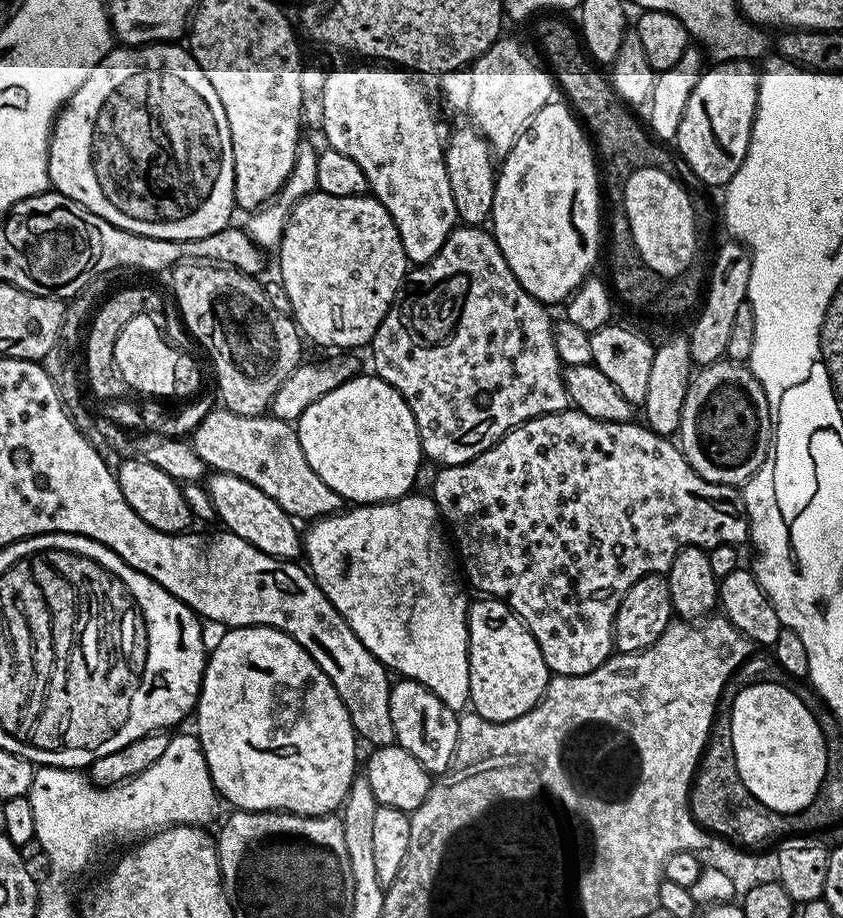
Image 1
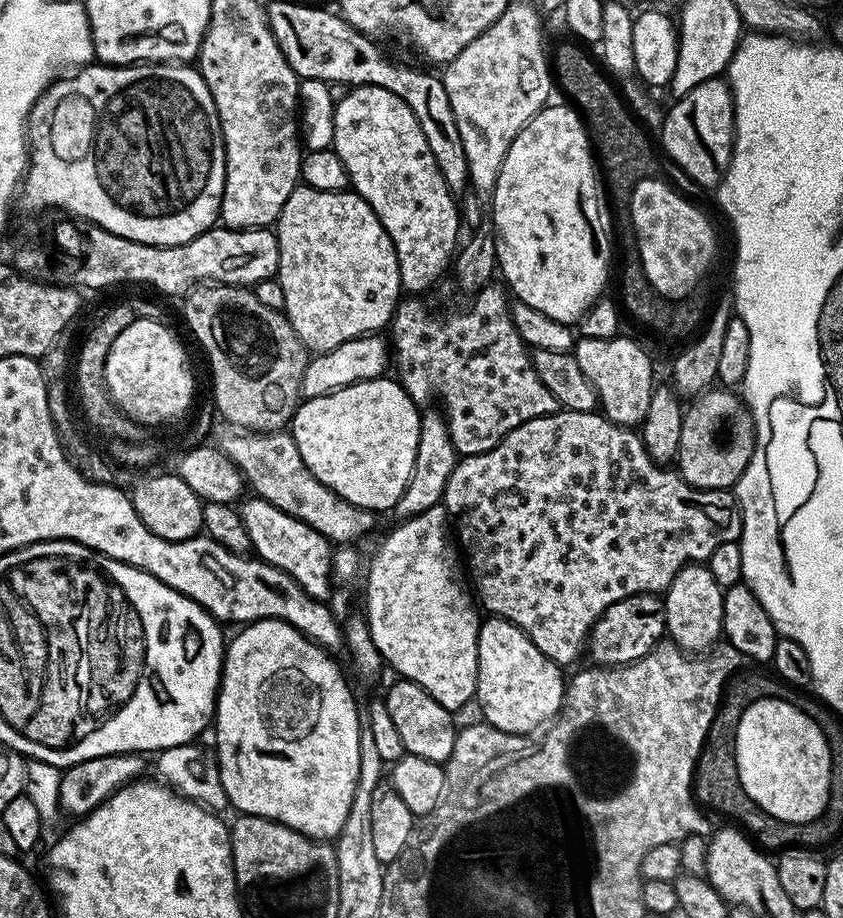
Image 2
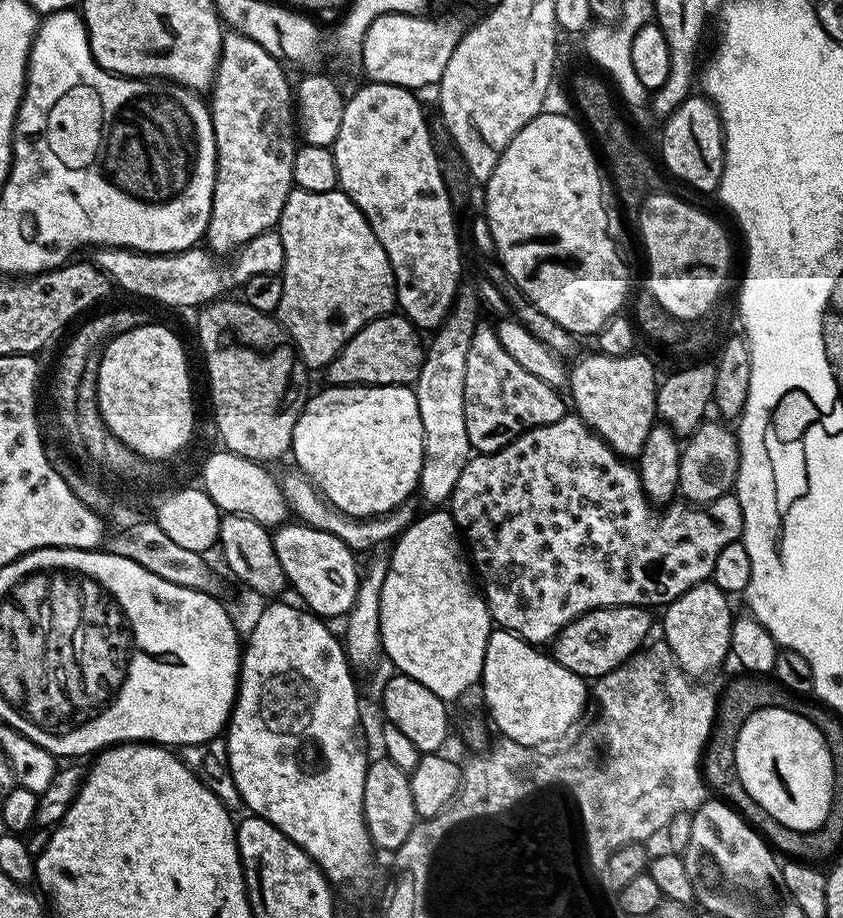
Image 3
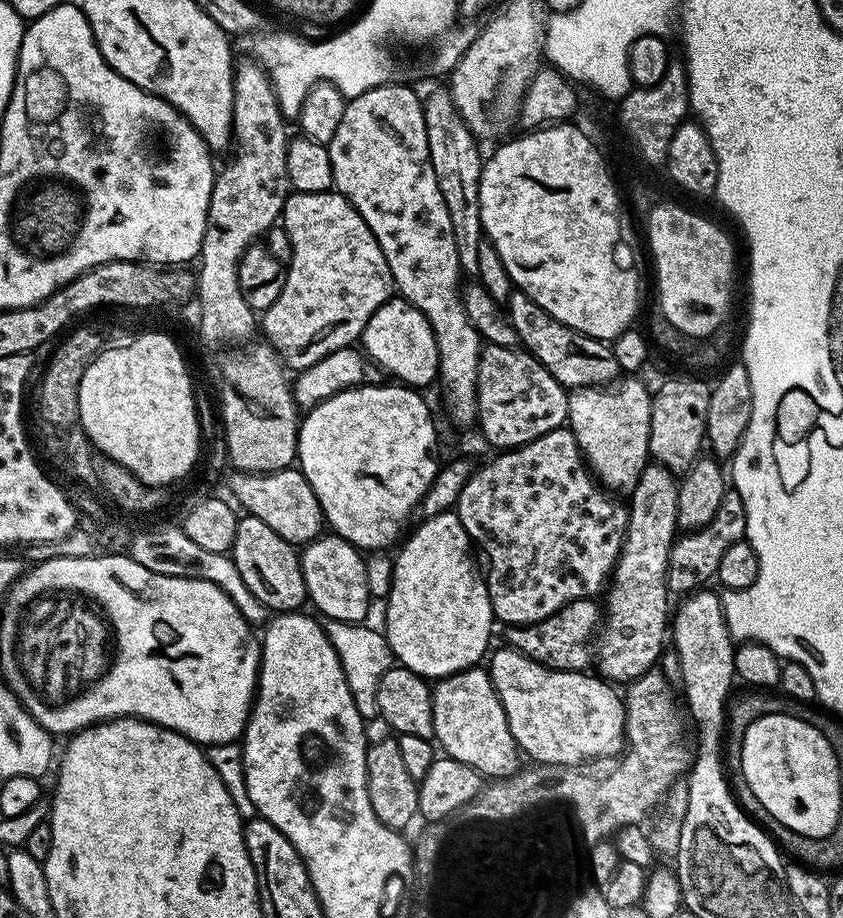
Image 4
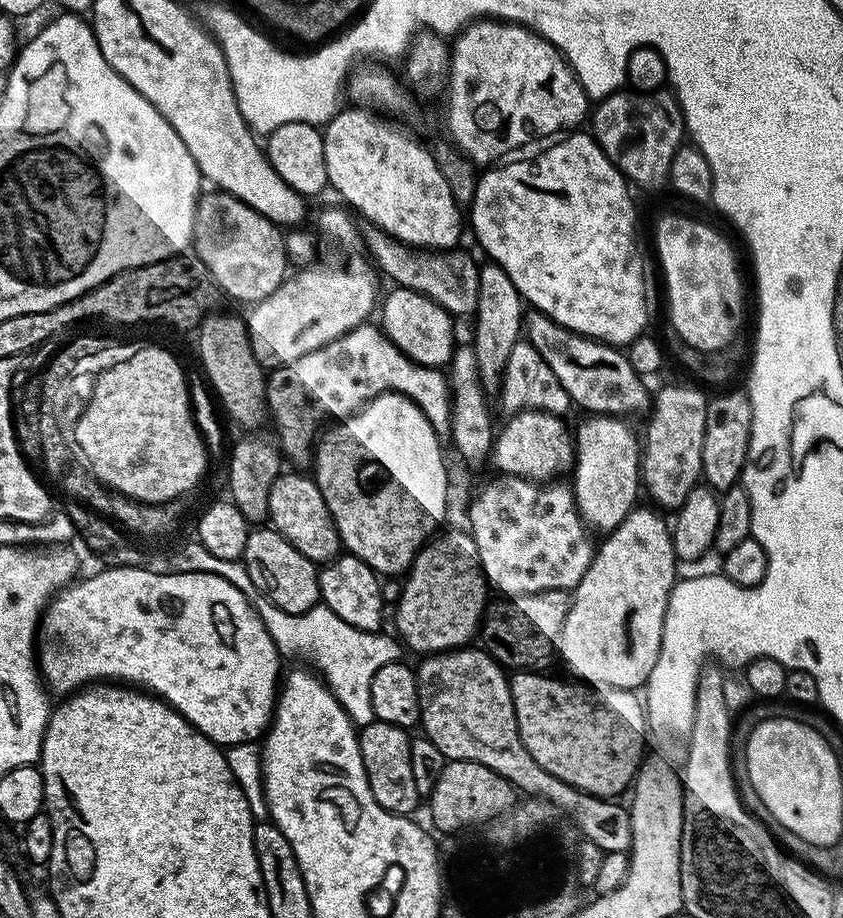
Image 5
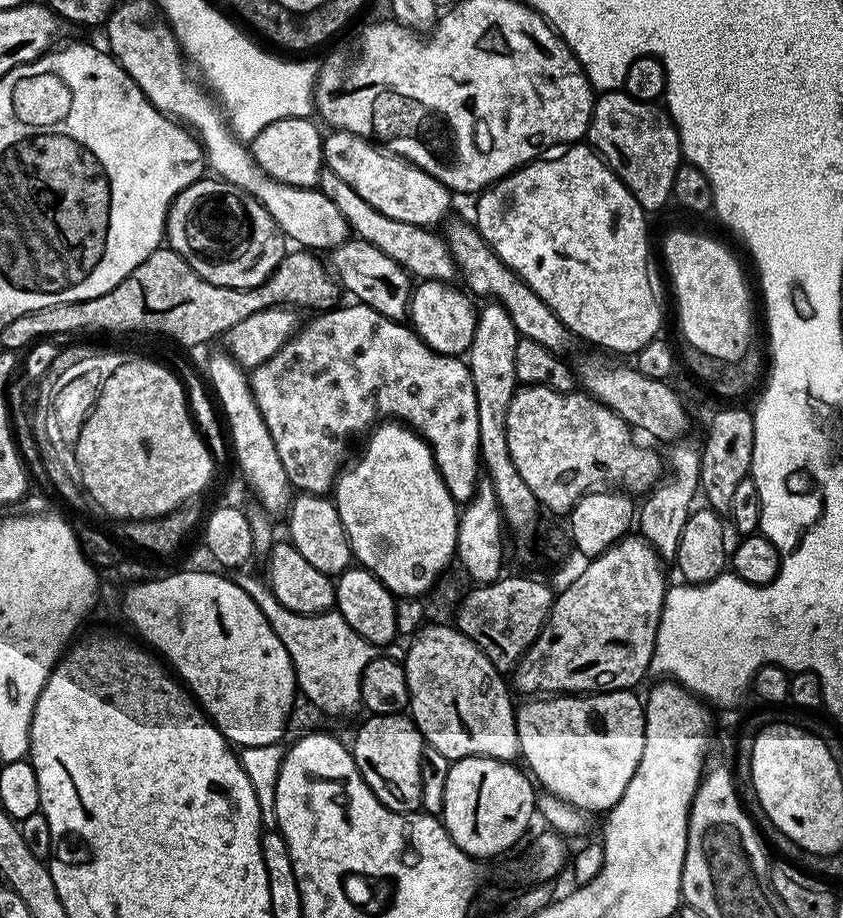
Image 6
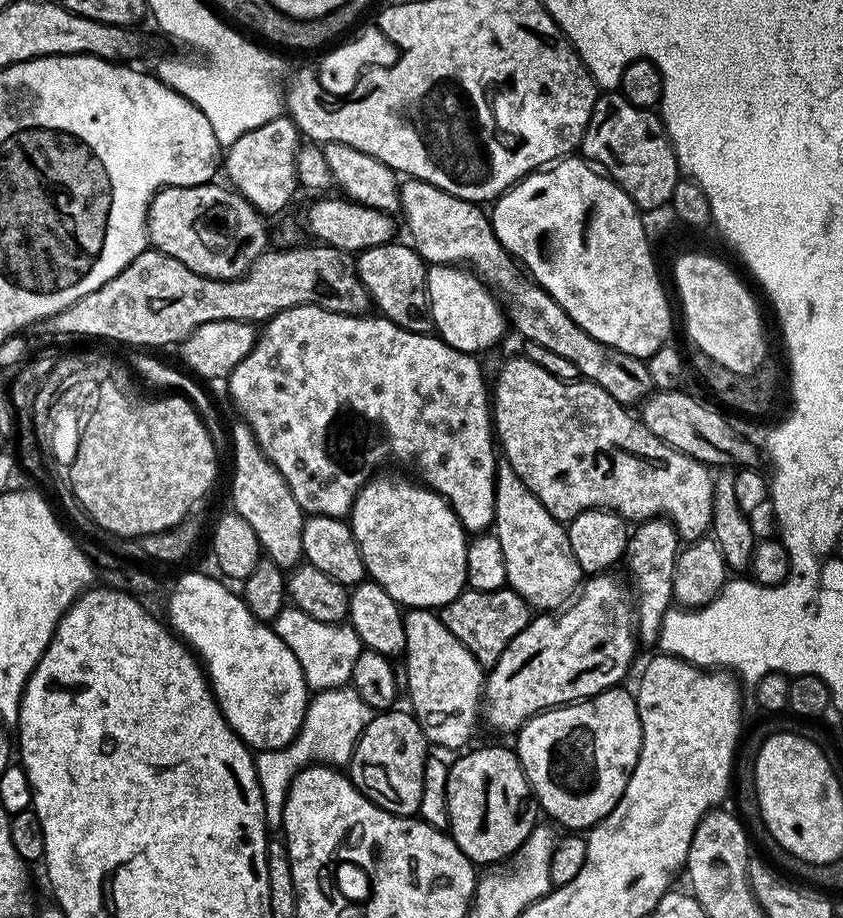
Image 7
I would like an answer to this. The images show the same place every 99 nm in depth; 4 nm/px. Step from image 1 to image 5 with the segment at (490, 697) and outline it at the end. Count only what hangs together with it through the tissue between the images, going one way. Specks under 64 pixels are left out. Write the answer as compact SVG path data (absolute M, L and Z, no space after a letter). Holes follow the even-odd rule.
M520 670L508 682L518 730L526 750L530 750L534 762L538 762L542 770L562 778L562 782L574 786L581 794L601 798L619 797L619 792L633 783L645 755L646 713L641 697L630 688L585 686L580 682L555 680L552 676L544 675L548 674L536 670Z

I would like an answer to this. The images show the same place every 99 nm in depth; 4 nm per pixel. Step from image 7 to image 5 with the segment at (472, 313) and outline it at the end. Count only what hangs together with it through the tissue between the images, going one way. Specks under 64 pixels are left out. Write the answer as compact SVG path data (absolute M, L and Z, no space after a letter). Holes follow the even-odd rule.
M399 286L391 289L393 292L388 297L383 297L382 307L379 309L379 327L385 334L412 359L413 364L421 364L427 368L443 369L452 360L452 354L457 347L456 332L452 329L454 318L442 306L438 306L429 296L423 296L421 292L415 292L409 288Z

